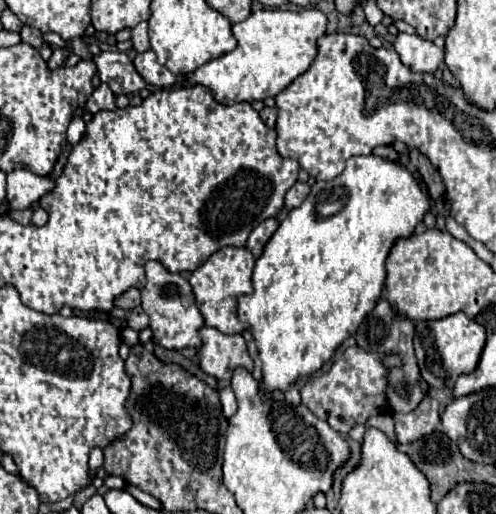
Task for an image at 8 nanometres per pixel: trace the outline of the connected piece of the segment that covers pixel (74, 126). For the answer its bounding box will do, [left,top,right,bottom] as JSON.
[66,118,84,144]

